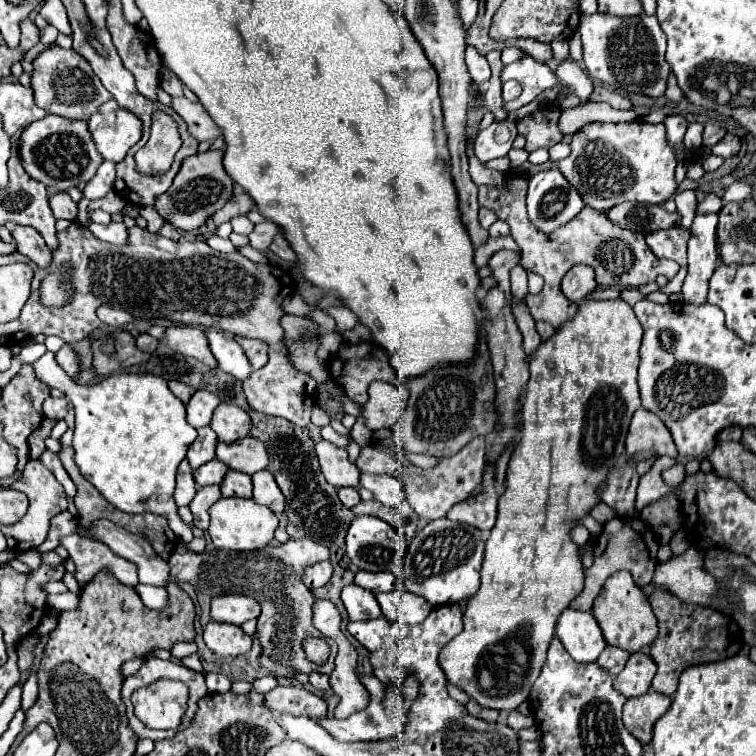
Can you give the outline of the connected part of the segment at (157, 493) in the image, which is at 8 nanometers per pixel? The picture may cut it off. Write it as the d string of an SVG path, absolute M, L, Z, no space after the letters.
M45 352L37 362L33 362L33 370L39 380L47 382L51 388L63 390L63 394L71 400L75 408L75 434L73 434L73 450L75 462L81 474L101 492L101 496L111 502L115 508L129 514L153 512L161 514L169 520L169 528L183 540L191 542L191 526L185 524L177 512L177 504L173 500L175 492L175 472L179 462L185 458L187 448L197 438L197 430L185 420L185 404L171 394L167 388L167 380L155 374L113 374L103 378L97 384L77 384L73 382L55 362L53 352Z

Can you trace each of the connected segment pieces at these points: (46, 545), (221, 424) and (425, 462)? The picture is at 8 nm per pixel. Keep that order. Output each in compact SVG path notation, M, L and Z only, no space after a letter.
M59 512L53 520L51 520L51 530L49 530L49 536L47 540L37 548L39 552L45 552L45 550L55 550L57 546L61 546L61 538L69 536L69 534L75 534L77 530L77 520L71 512Z
M219 404L217 412L213 414L211 428L217 432L221 442L233 442L249 434L251 418L243 408L235 404Z
M405 452L405 458L409 462L413 462L415 466L423 466L423 468L429 468L429 466L437 464L437 460L433 456L417 456L417 454L411 454L411 452Z

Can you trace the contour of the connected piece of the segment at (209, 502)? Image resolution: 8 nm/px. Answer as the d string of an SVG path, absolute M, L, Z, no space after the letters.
M209 486L209 488L199 488L195 498L191 500L189 508L193 512L193 526L207 530L209 526L209 508L221 498L219 486Z

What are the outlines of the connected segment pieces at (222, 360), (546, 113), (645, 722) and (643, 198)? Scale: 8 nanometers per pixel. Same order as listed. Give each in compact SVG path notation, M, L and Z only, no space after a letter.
M207 330L207 338L215 360L219 362L219 368L245 382L251 376L253 368L249 368L249 360L245 360L245 354L241 352L241 346L233 340L233 336L217 330Z
M545 104L539 110L535 110L533 114L529 114L527 118L517 122L519 134L523 134L527 138L525 148L529 152L533 152L537 148L551 148L553 144L561 142L563 136L557 128L559 114L561 114L559 106Z
M653 690L647 692L645 696L627 698L623 706L623 724L641 744L649 744L653 734L653 724L669 706L671 698Z
M643 120L613 124L613 122L591 122L573 134L571 154L559 162L531 164L523 162L513 168L523 176L533 176L545 168L557 168L579 192L583 202L595 210L609 210L621 202L649 202L661 204L669 200L677 190L675 180L677 156L665 138L663 124L649 124Z

